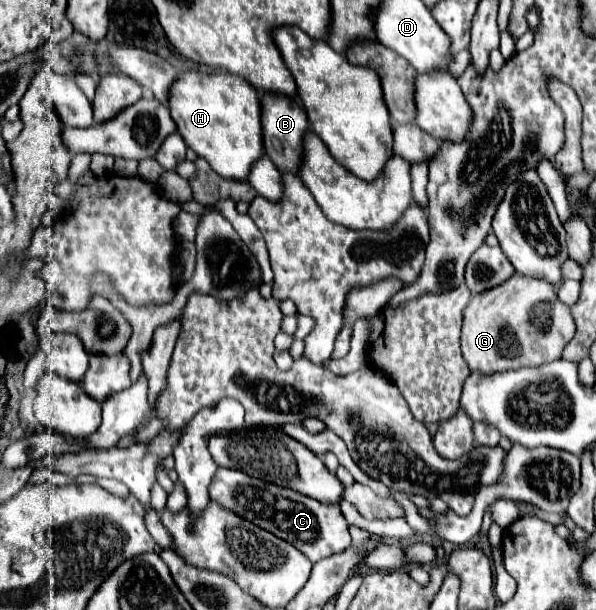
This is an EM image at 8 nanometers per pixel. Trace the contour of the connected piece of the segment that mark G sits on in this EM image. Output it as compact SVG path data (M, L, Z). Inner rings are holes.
M515 273L505 283L487 289L485 293L473 295L469 305L463 313L463 335L461 335L461 351L471 371L481 373L497 373L507 369L521 369L521 367L535 367L543 363L551 363L555 359L561 359L561 353L565 345L571 341L575 333L575 323L571 317L571 311L565 303L559 301L557 289L549 285L547 281L537 281L535 277L525 277L521 273ZM533 345L539 347L539 351L533 349Z

